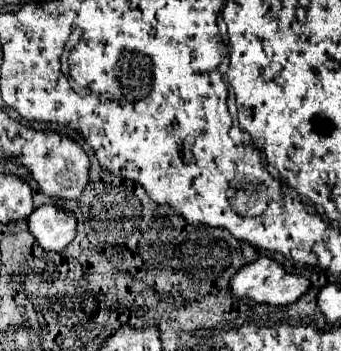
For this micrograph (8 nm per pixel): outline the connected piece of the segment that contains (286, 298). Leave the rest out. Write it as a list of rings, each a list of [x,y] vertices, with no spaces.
[[[262,256],[240,268],[240,272],[232,278],[232,294],[260,304],[286,306],[306,294],[310,284],[312,282],[306,276],[288,274],[282,264]]]

